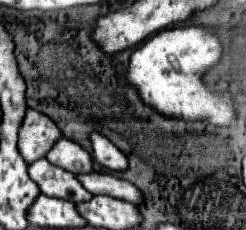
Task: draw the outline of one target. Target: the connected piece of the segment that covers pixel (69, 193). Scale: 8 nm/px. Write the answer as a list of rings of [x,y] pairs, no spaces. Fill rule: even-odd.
[[[45,158],[29,164],[29,176],[39,186],[41,194],[45,194],[45,196],[57,196],[57,198],[63,198],[69,202],[87,200],[87,196],[91,196],[79,184],[79,180],[75,180],[73,174],[69,174],[67,170],[63,170],[59,166],[53,166]]]

